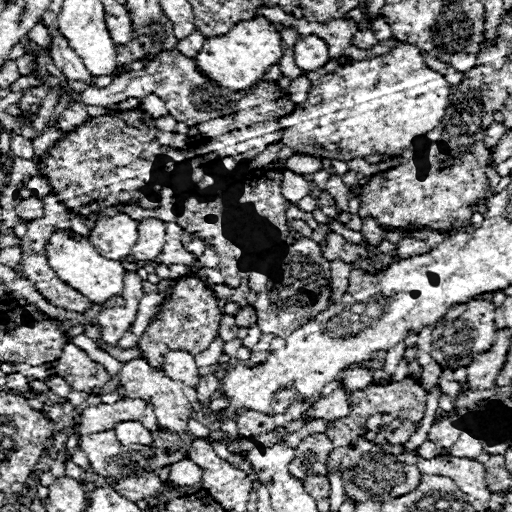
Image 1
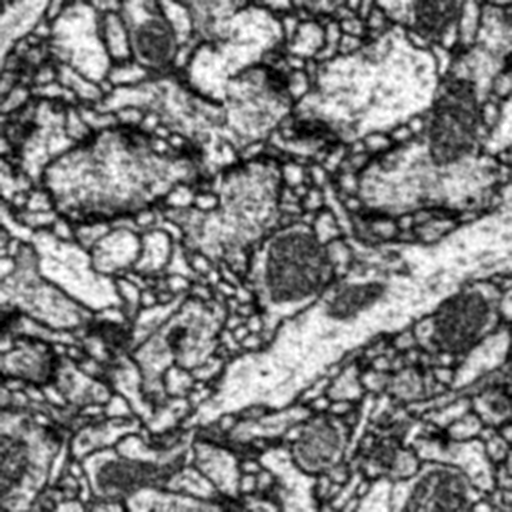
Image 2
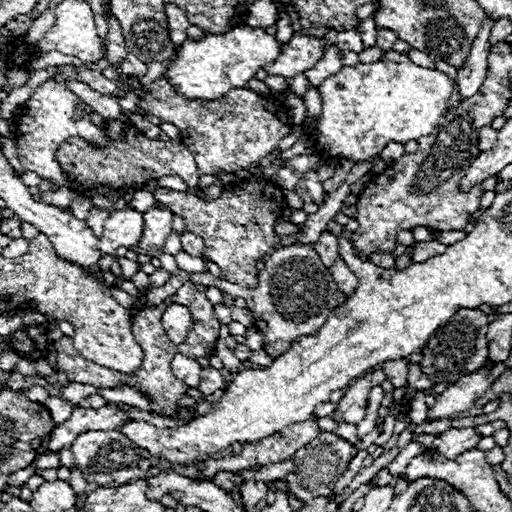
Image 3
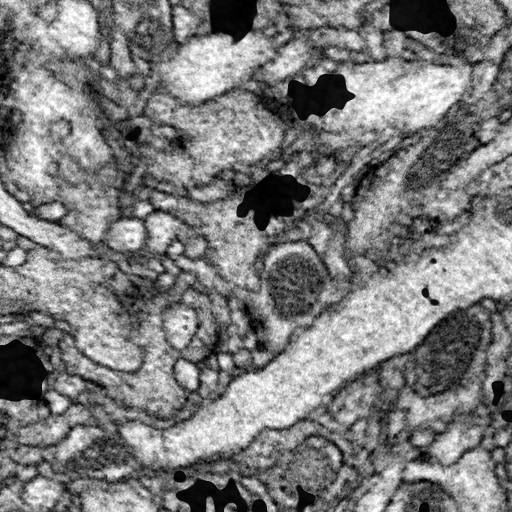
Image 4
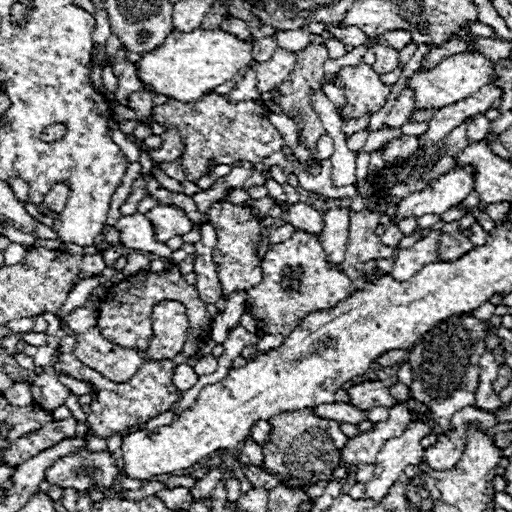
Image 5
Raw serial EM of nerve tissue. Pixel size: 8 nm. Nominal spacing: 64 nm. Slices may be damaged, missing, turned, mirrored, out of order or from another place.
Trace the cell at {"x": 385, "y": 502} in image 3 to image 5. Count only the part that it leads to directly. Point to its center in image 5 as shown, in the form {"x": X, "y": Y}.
{"x": 398, "y": 453}

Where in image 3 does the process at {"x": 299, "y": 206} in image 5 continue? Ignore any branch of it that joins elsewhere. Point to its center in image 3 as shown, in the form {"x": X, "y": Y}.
{"x": 328, "y": 248}

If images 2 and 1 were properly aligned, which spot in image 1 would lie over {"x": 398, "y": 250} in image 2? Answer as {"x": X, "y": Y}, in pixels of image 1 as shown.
{"x": 392, "y": 268}

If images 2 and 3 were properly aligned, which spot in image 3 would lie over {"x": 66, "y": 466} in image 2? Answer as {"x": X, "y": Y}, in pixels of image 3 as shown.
{"x": 58, "y": 445}

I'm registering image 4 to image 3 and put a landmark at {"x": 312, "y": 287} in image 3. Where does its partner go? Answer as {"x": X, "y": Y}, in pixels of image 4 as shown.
{"x": 306, "y": 283}

